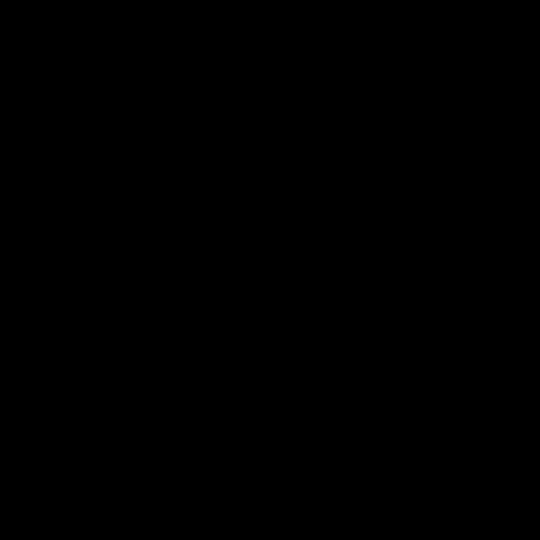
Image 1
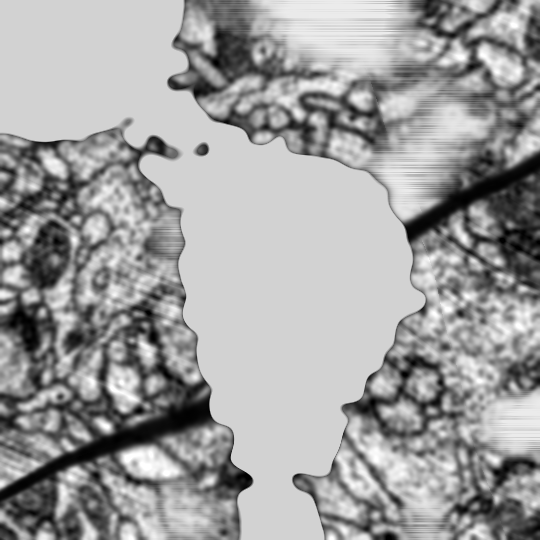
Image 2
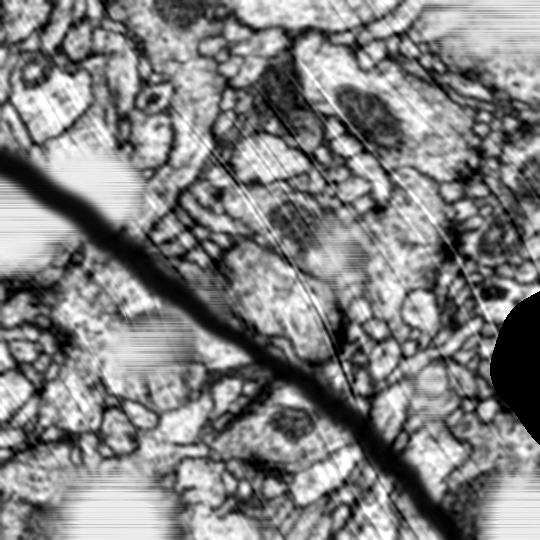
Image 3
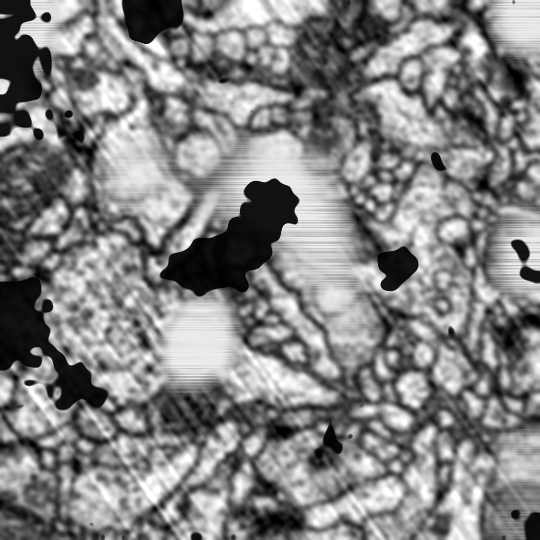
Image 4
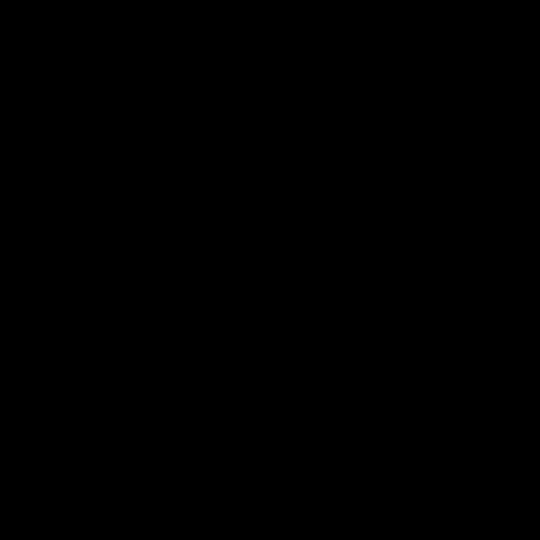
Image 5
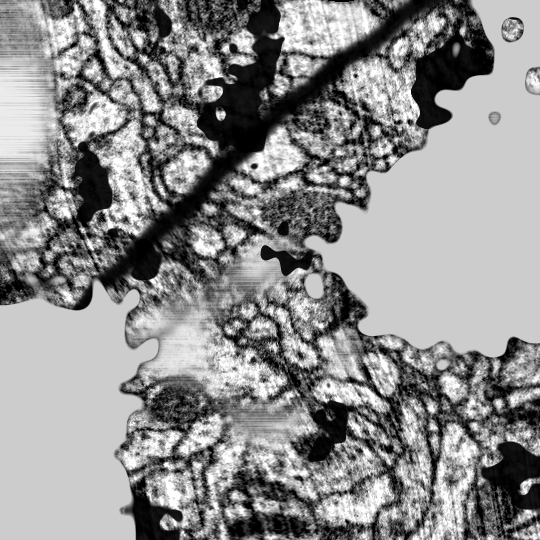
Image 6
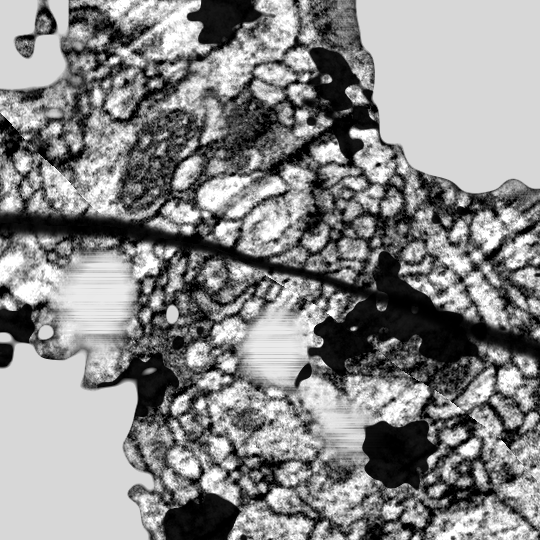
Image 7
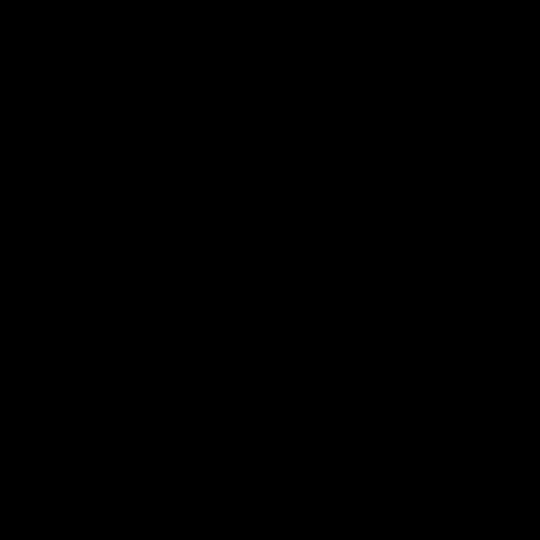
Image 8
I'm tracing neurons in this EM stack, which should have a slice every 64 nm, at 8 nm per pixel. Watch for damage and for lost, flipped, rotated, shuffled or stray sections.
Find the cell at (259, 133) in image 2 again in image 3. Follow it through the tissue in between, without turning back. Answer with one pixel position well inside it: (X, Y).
(261, 158)

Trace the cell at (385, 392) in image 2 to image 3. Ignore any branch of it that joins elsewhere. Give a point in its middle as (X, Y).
(140, 416)

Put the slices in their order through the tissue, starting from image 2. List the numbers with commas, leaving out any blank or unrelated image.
2, 4, 6, 3, 7

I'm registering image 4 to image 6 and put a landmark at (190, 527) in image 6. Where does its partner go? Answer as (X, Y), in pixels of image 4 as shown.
(215, 539)

